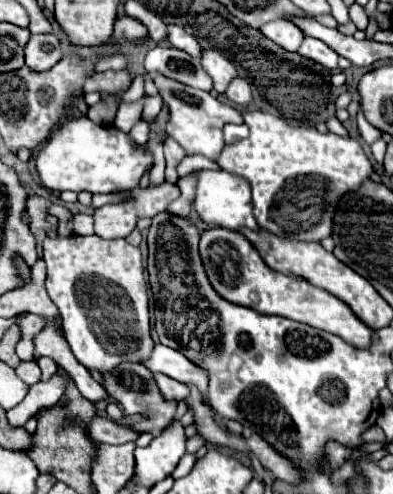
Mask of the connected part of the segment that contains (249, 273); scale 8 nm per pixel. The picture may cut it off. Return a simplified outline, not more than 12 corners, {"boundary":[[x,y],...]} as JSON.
{"boundary":[[204,230],[200,256],[222,298],[338,334],[376,330],[340,298],[268,268],[244,234]]}

